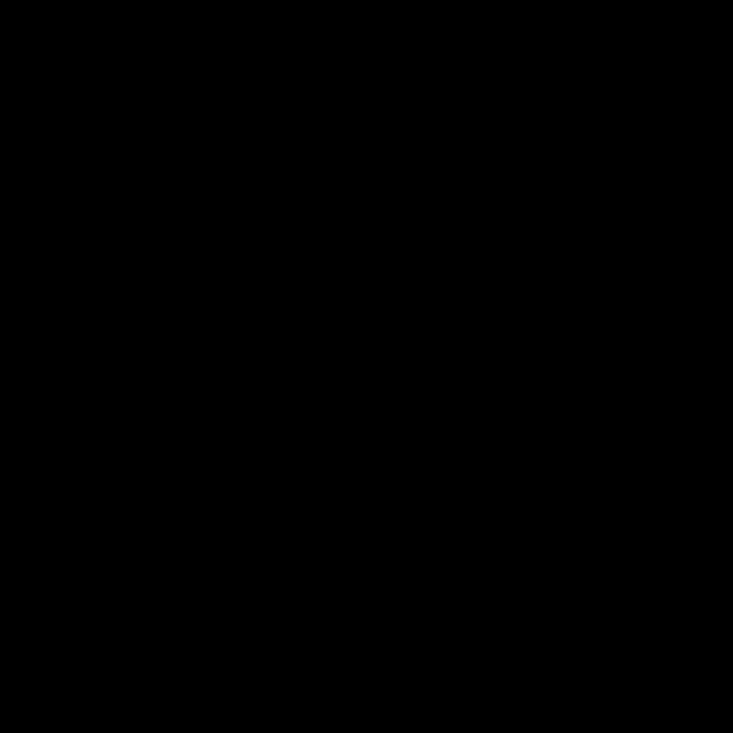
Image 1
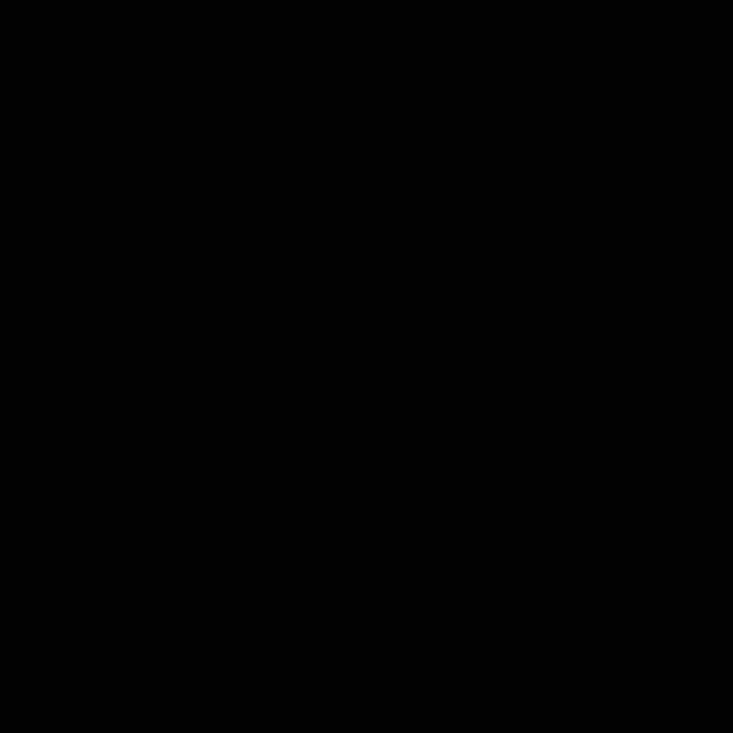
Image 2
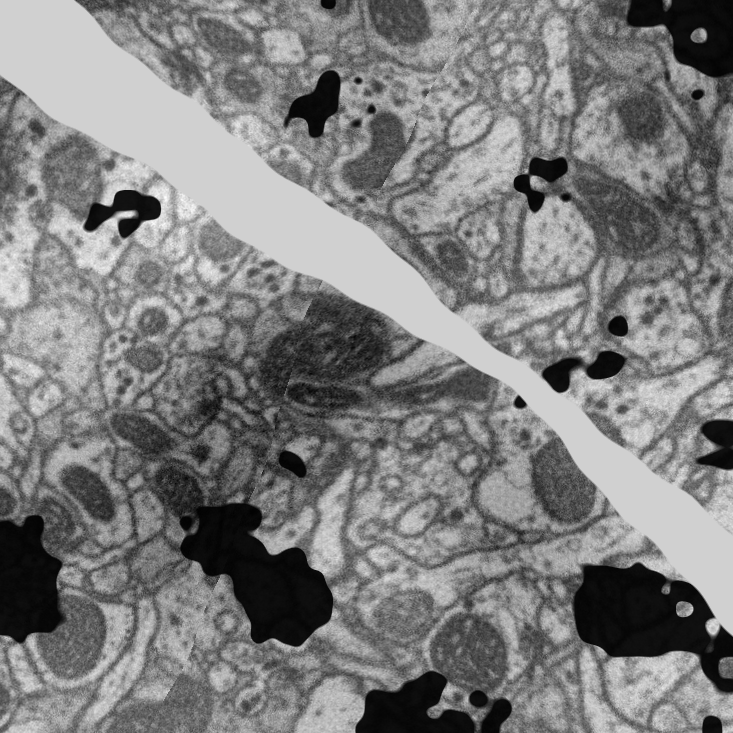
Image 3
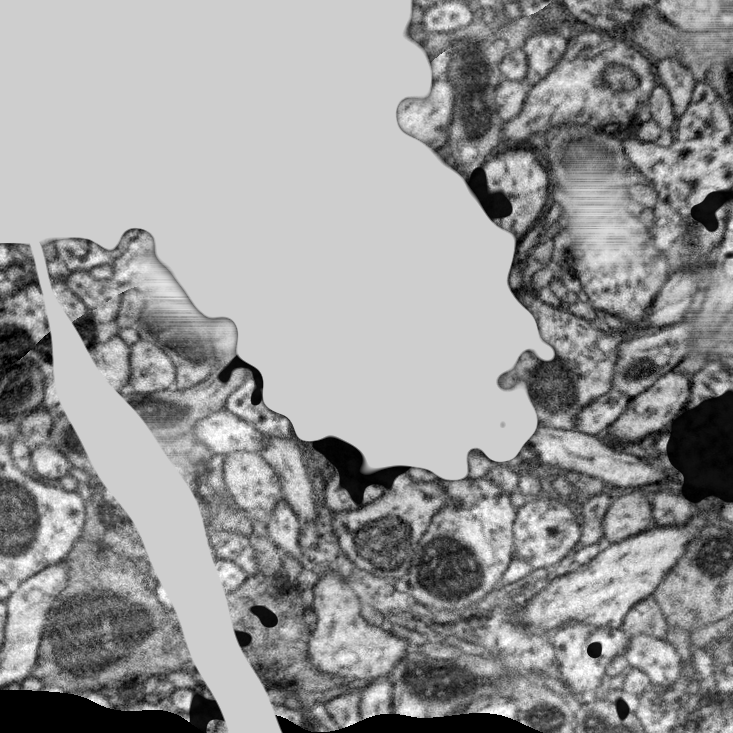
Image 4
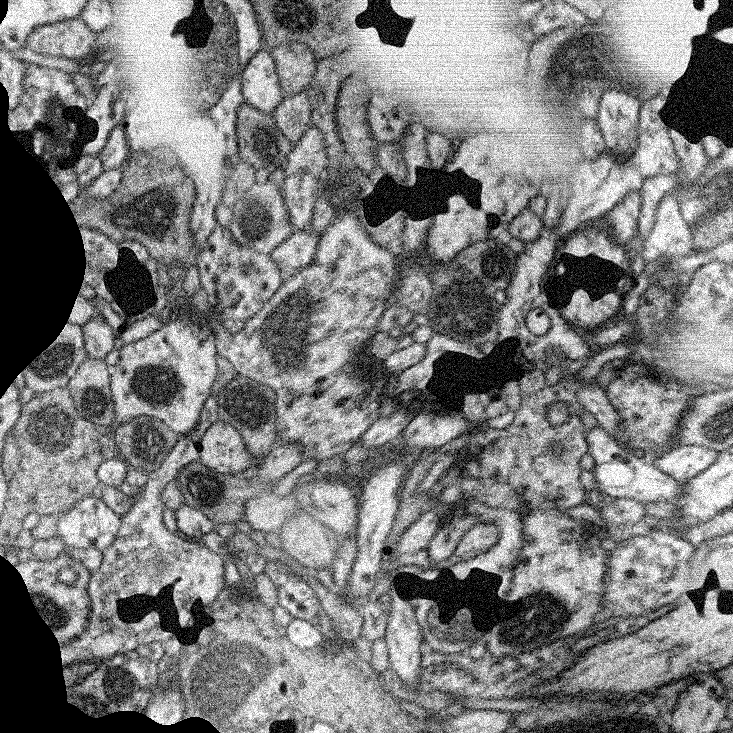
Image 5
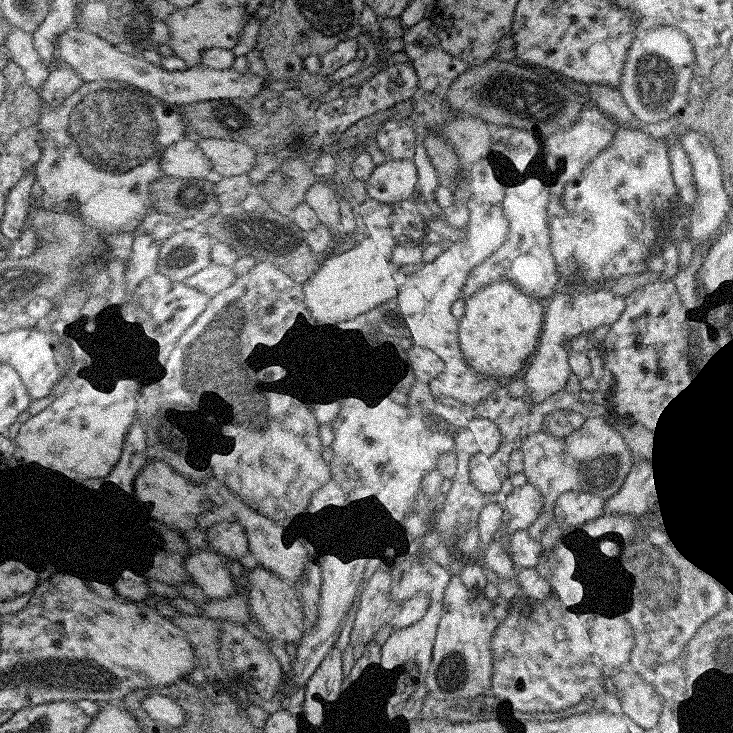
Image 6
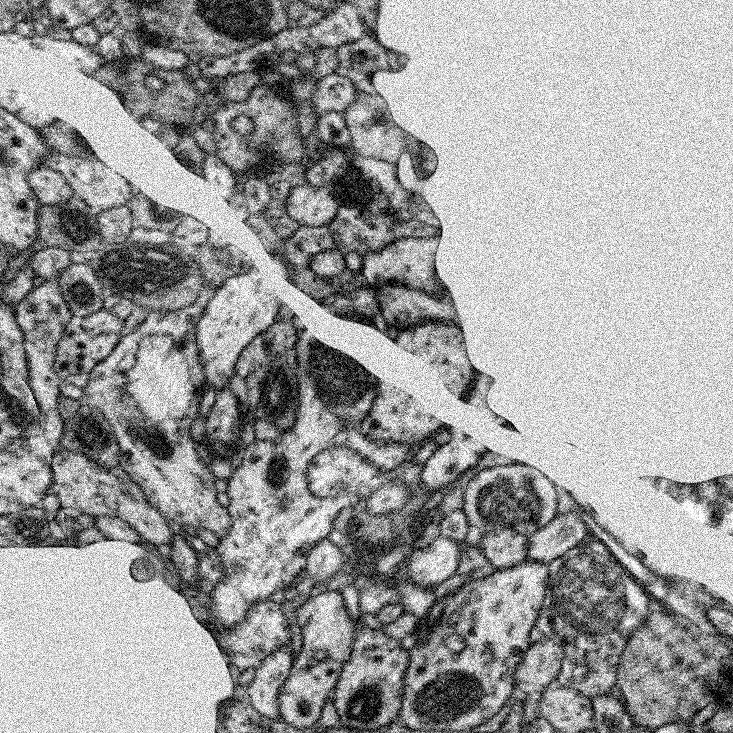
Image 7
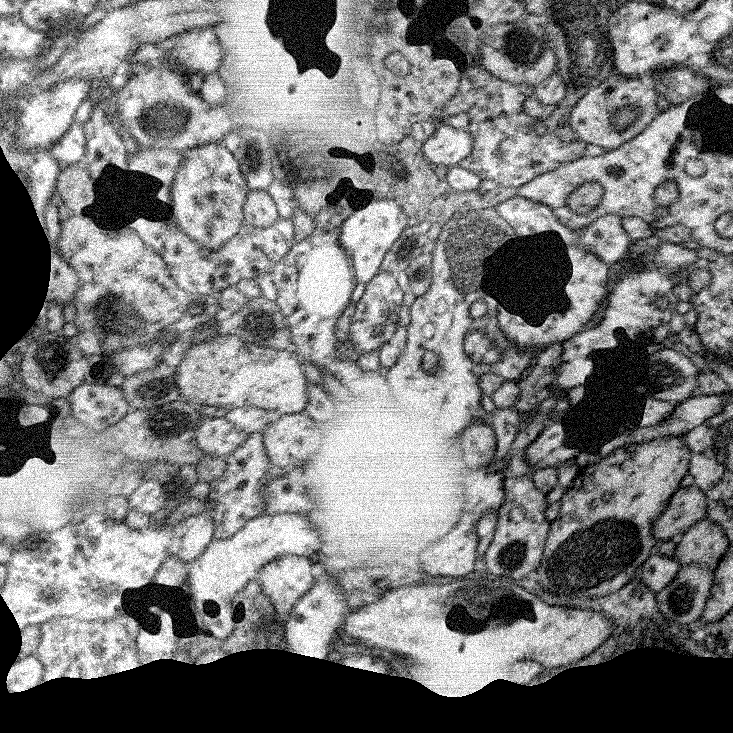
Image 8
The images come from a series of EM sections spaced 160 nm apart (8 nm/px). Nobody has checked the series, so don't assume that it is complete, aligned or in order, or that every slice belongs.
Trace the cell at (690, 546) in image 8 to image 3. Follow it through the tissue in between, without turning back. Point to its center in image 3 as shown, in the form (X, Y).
(667, 718)

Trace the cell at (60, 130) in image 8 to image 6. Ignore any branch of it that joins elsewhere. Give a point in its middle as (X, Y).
(3, 164)

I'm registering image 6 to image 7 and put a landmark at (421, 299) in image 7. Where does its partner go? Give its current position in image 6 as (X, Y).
(490, 283)

